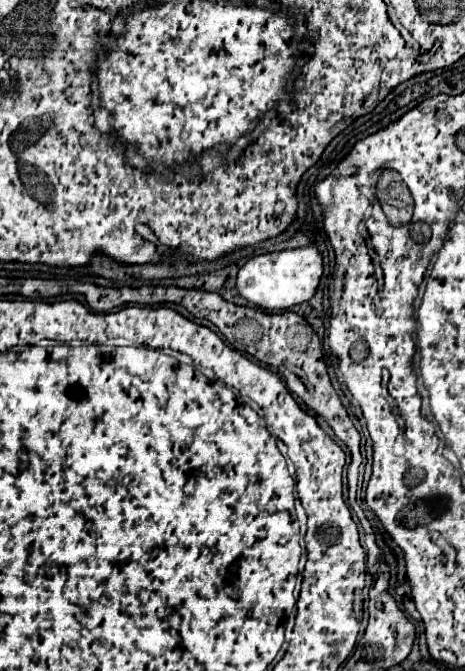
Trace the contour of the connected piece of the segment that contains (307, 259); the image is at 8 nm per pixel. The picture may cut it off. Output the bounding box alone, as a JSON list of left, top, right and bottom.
[236,248,322,310]

